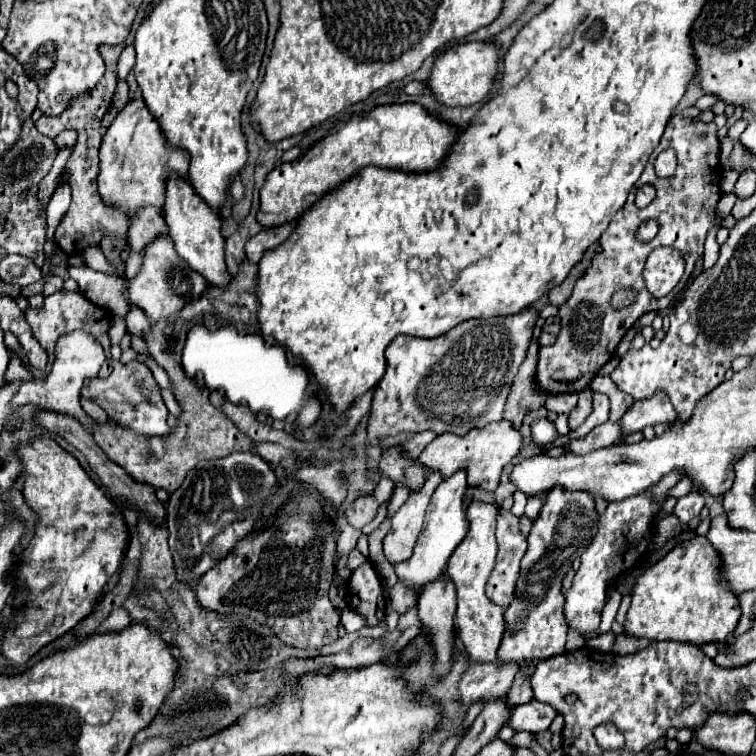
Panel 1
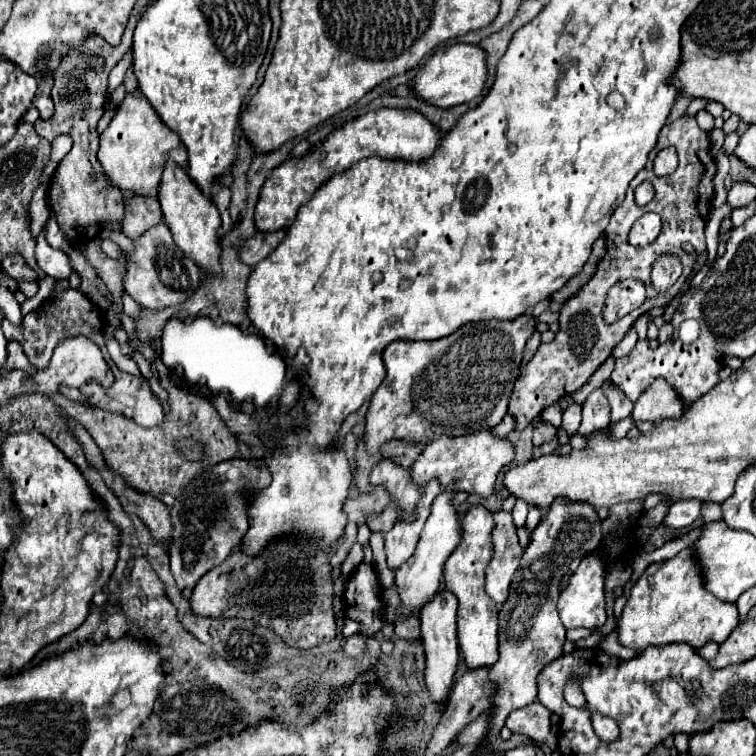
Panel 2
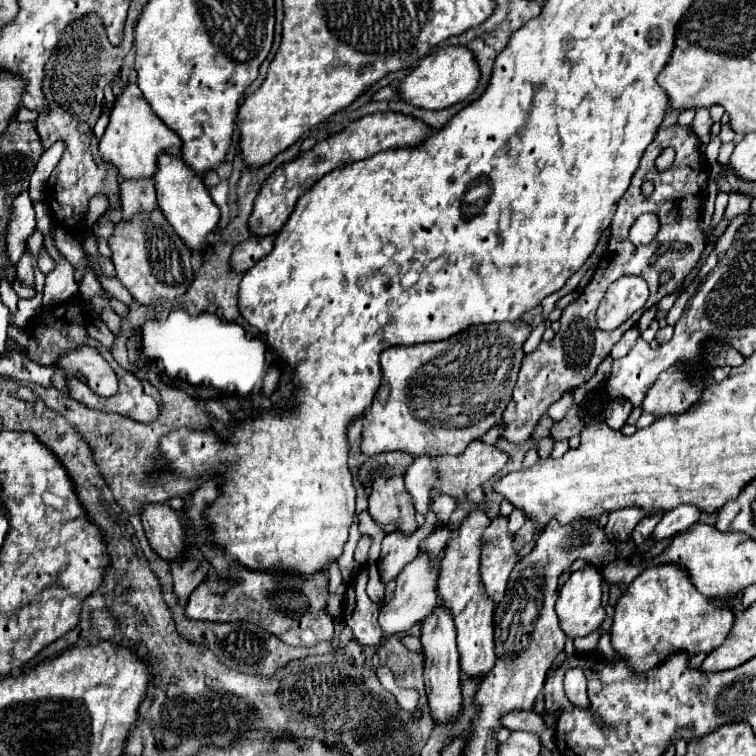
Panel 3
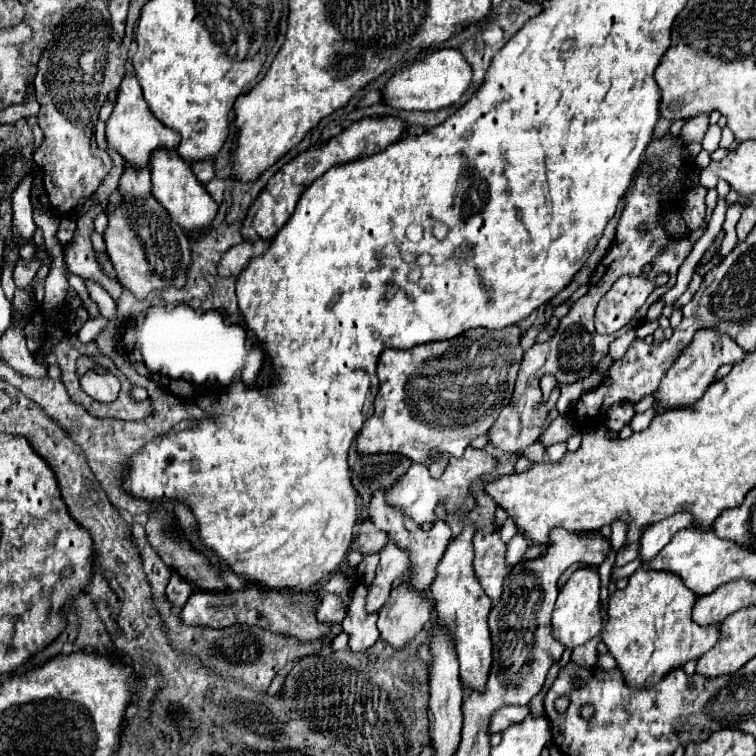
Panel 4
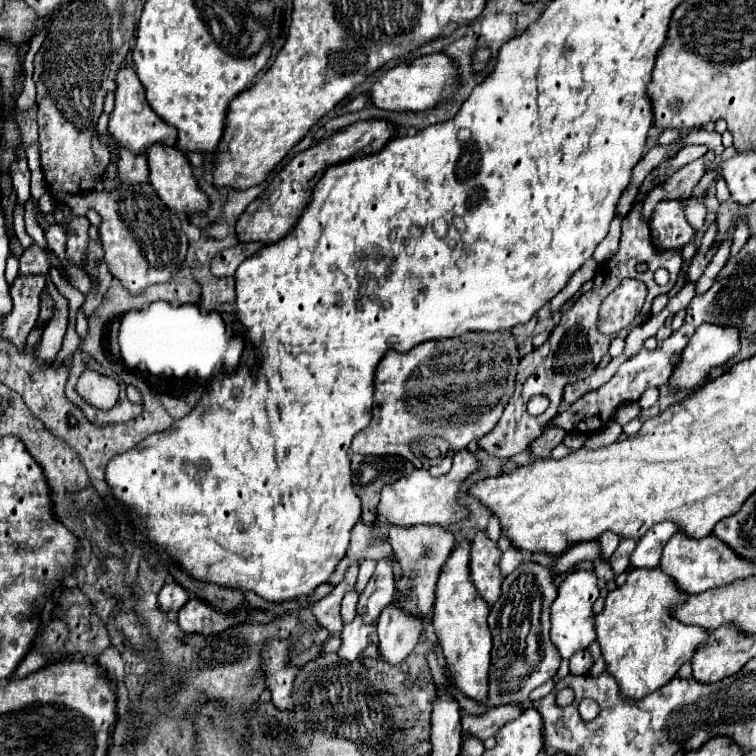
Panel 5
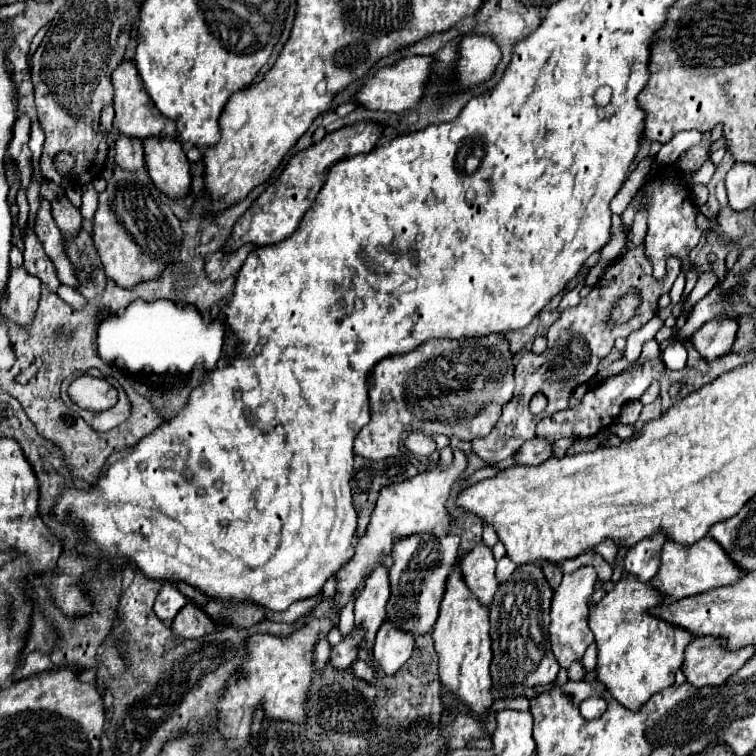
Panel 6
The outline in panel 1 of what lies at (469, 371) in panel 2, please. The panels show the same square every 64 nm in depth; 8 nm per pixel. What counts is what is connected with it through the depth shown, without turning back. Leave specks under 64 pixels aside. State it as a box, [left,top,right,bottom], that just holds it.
[368,306,538,442]

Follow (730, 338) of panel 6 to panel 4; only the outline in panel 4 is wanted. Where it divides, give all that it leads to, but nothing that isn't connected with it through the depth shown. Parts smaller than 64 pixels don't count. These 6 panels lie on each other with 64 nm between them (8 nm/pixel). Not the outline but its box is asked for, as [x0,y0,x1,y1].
[652,332,746,408]

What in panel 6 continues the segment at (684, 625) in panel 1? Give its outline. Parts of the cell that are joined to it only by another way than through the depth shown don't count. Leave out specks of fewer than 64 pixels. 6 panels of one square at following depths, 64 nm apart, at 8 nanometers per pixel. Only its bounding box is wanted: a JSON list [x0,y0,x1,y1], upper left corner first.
[590,574,696,710]

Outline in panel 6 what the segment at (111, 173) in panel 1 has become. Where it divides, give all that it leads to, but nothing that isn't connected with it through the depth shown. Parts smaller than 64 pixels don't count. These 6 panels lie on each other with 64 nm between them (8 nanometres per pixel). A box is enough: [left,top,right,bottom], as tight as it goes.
[112,62,176,140]

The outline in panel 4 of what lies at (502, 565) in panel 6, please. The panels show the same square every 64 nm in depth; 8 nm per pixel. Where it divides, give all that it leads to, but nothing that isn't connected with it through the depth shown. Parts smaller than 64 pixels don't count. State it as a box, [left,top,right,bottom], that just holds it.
[508,530,528,566]

